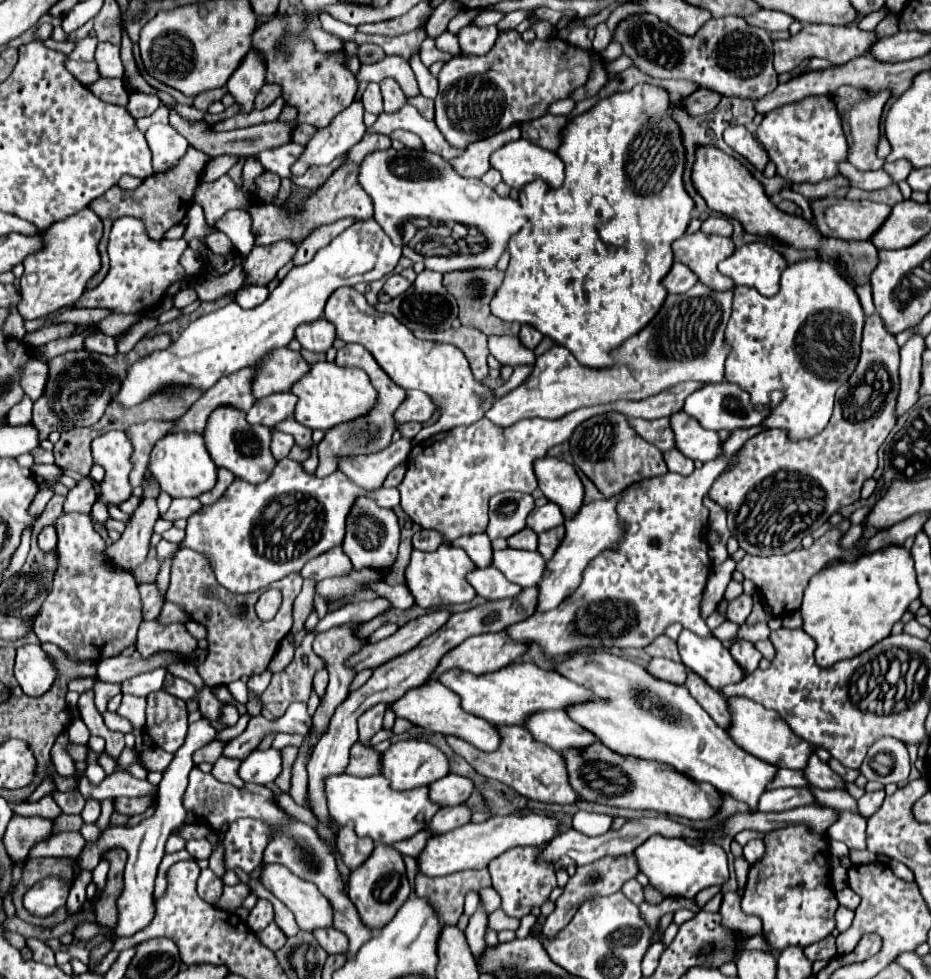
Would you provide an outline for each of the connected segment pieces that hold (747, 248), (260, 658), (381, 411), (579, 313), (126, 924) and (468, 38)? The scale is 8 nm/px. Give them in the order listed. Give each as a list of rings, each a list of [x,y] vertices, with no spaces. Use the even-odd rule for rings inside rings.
[[[750,242],[718,264],[718,270],[732,278],[736,286],[756,288],[762,296],[774,296],[780,290],[780,274],[788,262],[768,244]]]
[[[184,548],[176,554],[166,598],[170,602],[180,604],[192,616],[192,620],[196,620],[208,628],[210,648],[208,648],[208,656],[206,656],[204,664],[198,668],[198,674],[202,676],[206,686],[210,686],[210,688],[228,686],[230,682],[240,680],[240,676],[244,676],[244,674],[254,676],[254,674],[262,674],[268,668],[278,644],[282,642],[282,638],[288,636],[288,632],[292,628],[293,604],[301,592],[303,581],[300,574],[292,572],[290,576],[284,576],[282,580],[274,582],[272,586],[282,592],[284,600],[282,600],[280,612],[274,616],[274,620],[262,622],[262,620],[258,620],[258,616],[254,612],[254,604],[256,604],[260,592],[234,596],[216,582],[214,572],[210,572],[210,564],[206,564],[206,556],[190,550],[190,548]]]
[[[346,344],[342,350],[338,350],[336,364],[338,366],[356,366],[356,368],[362,368],[370,376],[372,386],[378,390],[378,400],[376,400],[376,406],[368,412],[368,416],[360,416],[358,420],[348,420],[346,424],[338,424],[330,432],[326,432],[326,436],[318,444],[320,464],[316,468],[316,474],[320,478],[330,476],[332,472],[336,472],[338,470],[338,462],[342,458],[360,456],[360,454],[374,454],[374,452],[380,452],[380,450],[388,448],[390,442],[392,442],[392,434],[396,432],[394,412],[396,412],[398,404],[402,404],[402,400],[406,400],[406,390],[390,380],[390,376],[378,366],[378,362],[372,358],[372,354],[364,346]]]
[[[636,84],[630,92],[604,98],[590,112],[568,122],[558,148],[558,156],[566,164],[564,184],[554,190],[542,180],[536,180],[520,190],[520,204],[528,216],[530,228],[524,228],[510,238],[510,266],[490,304],[494,316],[504,322],[534,326],[556,344],[568,348],[582,366],[614,366],[610,352],[630,336],[638,334],[662,308],[668,292],[660,282],[674,262],[672,242],[686,232],[692,220],[694,200],[682,184],[684,150],[680,138],[674,138],[670,152],[674,156],[670,160],[638,164],[632,160],[636,154],[630,154],[636,130],[642,130],[648,124],[658,124],[660,130],[678,130],[670,112],[672,108],[662,88]]]
[[[198,720],[198,722],[190,724],[184,744],[174,752],[174,758],[172,758],[170,766],[162,772],[162,782],[158,784],[158,796],[156,796],[156,812],[148,820],[144,820],[144,822],[140,822],[138,826],[132,826],[132,828],[126,828],[126,826],[108,828],[98,838],[98,842],[86,844],[86,848],[78,856],[78,866],[82,870],[94,870],[96,864],[100,862],[104,850],[108,850],[112,846],[120,846],[128,852],[128,864],[126,864],[126,874],[124,874],[124,890],[118,898],[120,916],[118,916],[118,924],[114,928],[116,936],[132,936],[138,930],[146,928],[150,924],[150,920],[154,918],[154,896],[152,894],[154,894],[154,880],[156,880],[158,864],[164,856],[164,844],[166,844],[170,832],[174,828],[178,828],[186,818],[186,808],[182,804],[182,796],[184,796],[186,784],[188,784],[190,758],[192,758],[194,750],[212,742],[214,738],[216,738],[216,730],[210,726],[208,720]]]
[[[466,26],[458,34],[462,52],[464,54],[478,54],[478,56],[490,52],[490,48],[494,46],[496,38],[498,38],[498,28],[496,26],[488,26],[488,28]]]

